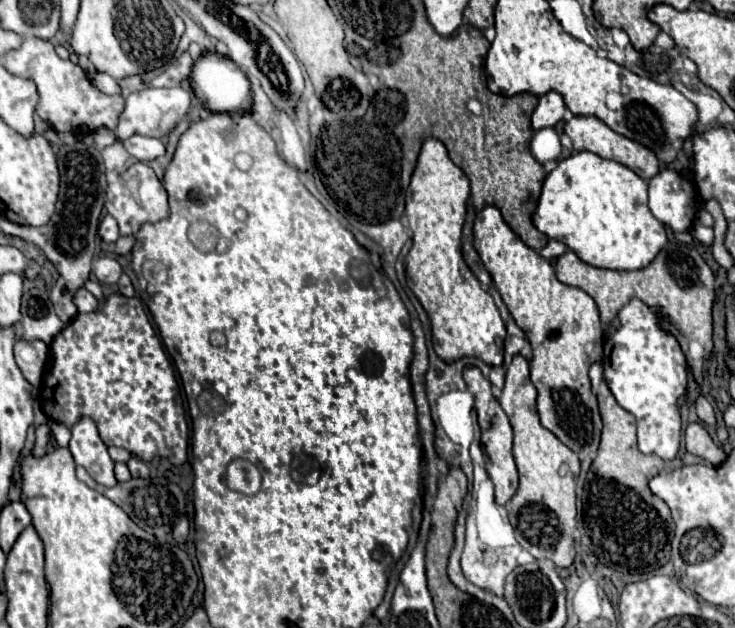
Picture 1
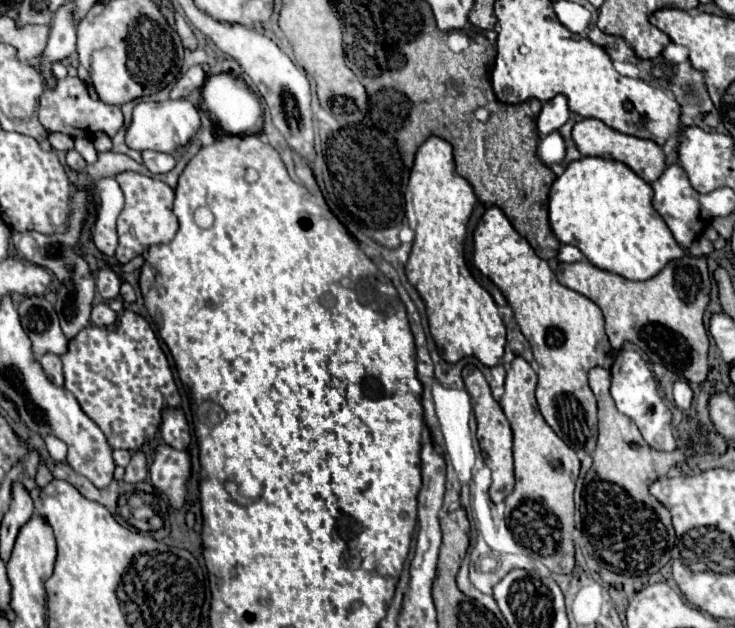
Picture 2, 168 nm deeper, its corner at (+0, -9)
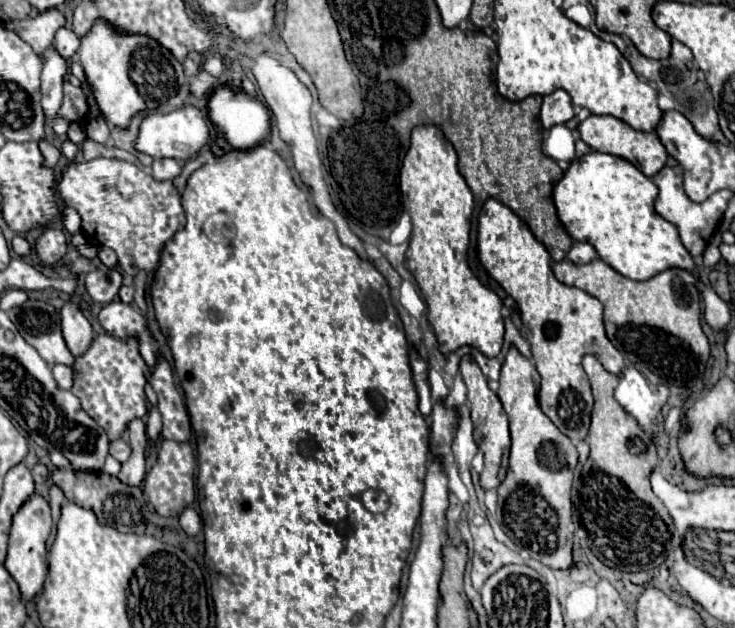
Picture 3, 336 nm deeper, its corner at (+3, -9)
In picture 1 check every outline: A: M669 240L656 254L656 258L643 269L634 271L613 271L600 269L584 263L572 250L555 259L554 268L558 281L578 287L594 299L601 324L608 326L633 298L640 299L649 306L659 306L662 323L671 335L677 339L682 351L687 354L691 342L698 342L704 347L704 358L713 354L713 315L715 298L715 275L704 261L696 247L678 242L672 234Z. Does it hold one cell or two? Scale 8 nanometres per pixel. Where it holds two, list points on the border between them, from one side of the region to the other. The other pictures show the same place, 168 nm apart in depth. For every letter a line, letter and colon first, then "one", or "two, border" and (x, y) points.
A: one

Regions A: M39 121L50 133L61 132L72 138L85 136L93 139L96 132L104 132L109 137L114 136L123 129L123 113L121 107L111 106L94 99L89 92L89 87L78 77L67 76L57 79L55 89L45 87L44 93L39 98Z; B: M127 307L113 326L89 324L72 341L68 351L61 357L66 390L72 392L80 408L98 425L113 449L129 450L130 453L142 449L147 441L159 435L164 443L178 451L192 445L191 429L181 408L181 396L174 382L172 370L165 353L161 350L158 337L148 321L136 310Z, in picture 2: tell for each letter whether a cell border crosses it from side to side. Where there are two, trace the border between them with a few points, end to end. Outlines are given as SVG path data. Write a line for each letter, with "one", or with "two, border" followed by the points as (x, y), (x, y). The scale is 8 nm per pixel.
A: one
B: two, border (180, 407), (166, 406), (161, 411), (158, 434)

